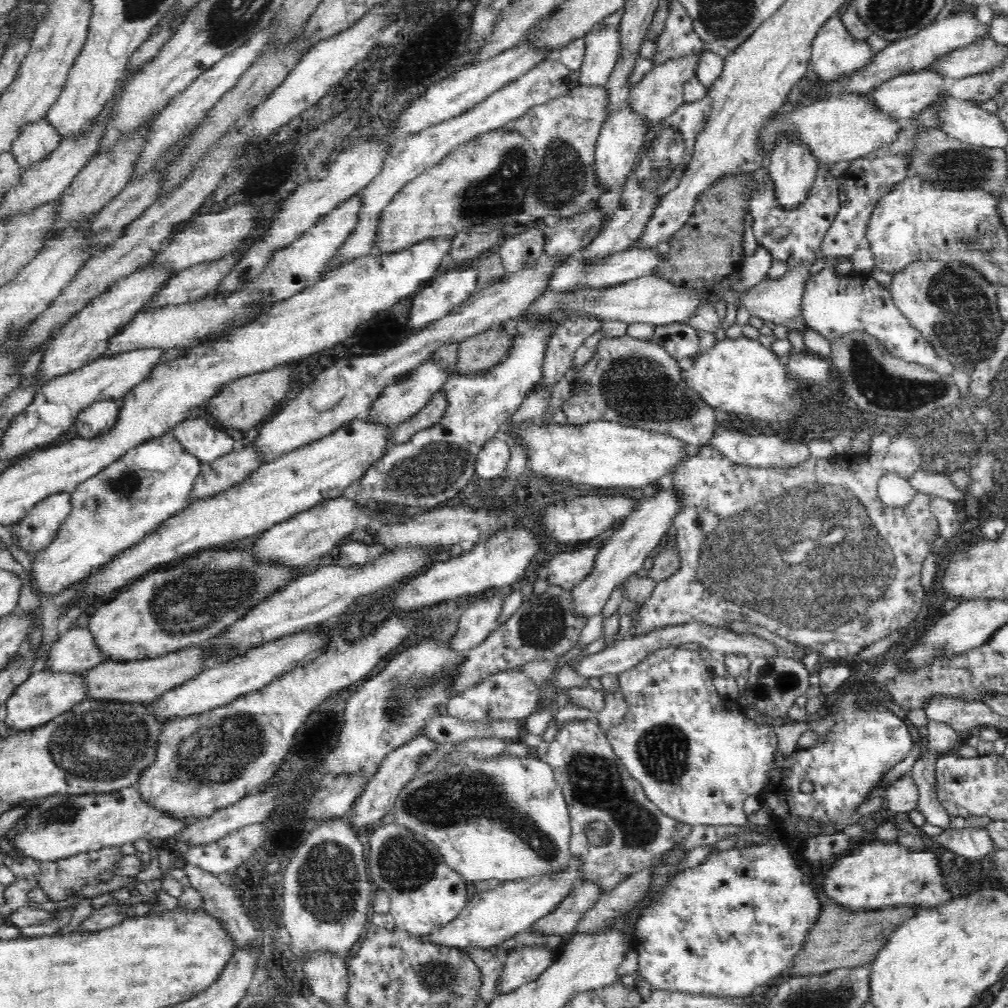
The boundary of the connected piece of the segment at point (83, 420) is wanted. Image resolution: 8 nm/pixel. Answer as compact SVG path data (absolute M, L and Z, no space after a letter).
M120 399L100 400L83 409L74 422L77 434L93 437L107 431L115 423L122 404Z

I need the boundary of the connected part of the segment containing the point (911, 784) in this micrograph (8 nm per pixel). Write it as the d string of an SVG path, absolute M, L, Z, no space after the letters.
M904 774L884 789L887 809L890 813L910 813L918 810L920 794L911 775Z

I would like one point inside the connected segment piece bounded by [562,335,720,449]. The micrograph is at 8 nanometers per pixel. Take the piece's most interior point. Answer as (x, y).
(637, 382)

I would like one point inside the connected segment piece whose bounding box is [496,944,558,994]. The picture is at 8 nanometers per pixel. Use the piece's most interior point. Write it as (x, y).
(524, 964)

